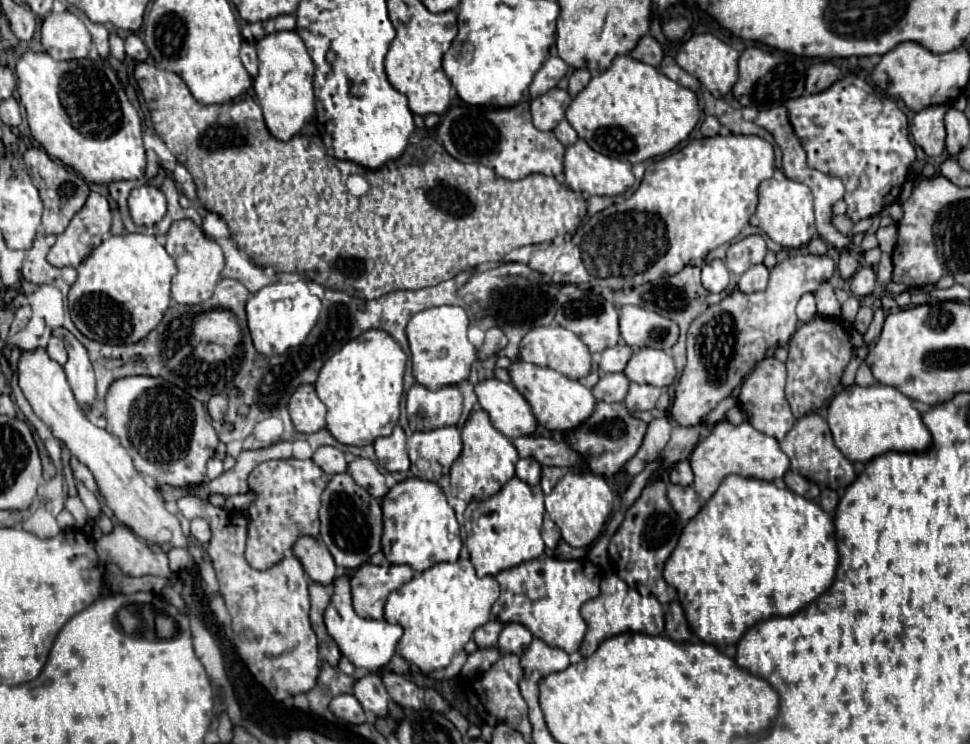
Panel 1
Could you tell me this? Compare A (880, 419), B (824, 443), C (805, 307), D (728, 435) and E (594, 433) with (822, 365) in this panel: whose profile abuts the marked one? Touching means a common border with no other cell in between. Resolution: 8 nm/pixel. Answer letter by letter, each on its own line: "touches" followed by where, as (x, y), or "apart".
A: touches (832, 396)
B: touches (808, 414)
C: touches (808, 320)
D: apart
E: apart

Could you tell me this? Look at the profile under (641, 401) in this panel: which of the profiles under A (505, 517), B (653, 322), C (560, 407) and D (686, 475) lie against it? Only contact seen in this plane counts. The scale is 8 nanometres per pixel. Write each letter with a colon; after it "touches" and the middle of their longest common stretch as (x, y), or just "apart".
A: apart
B: apart
C: apart
D: apart

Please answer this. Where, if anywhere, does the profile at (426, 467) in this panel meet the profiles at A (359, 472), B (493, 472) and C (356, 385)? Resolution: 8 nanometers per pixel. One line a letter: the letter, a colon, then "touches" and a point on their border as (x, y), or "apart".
A: apart
B: touches (461, 449)
C: apart

